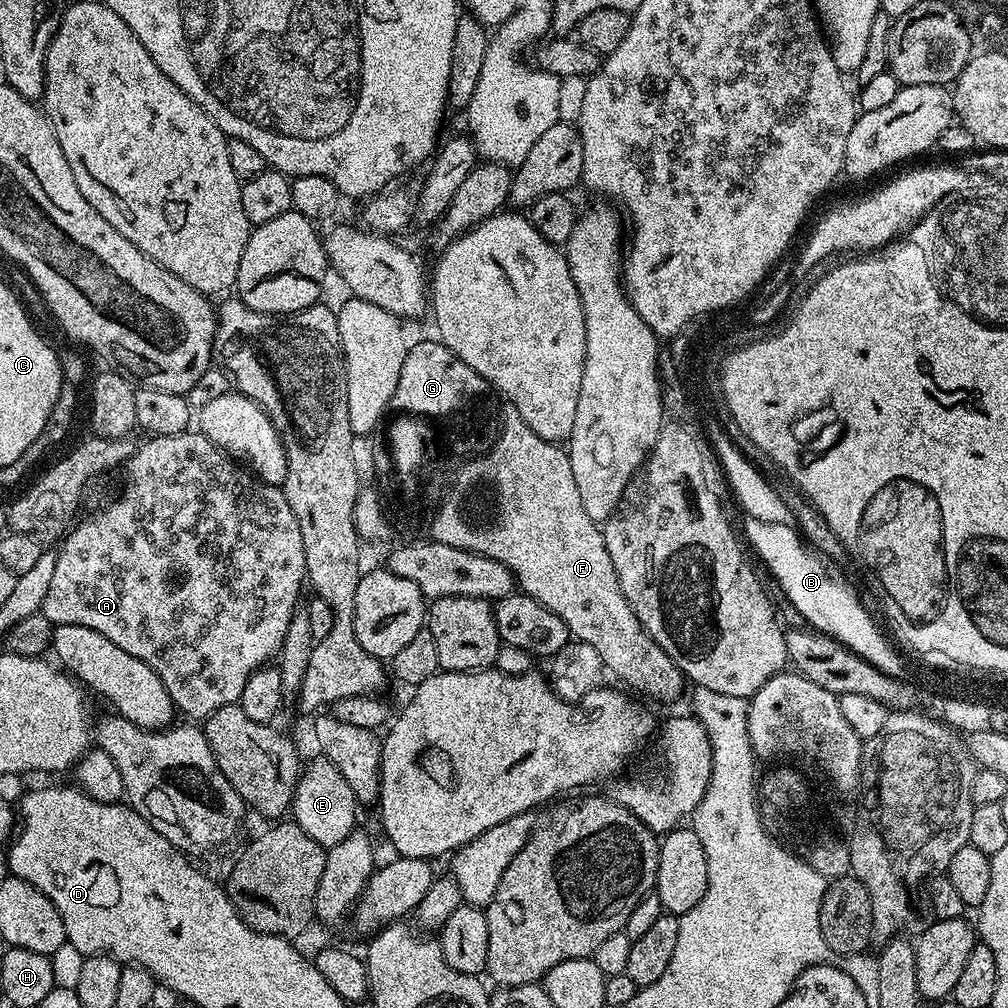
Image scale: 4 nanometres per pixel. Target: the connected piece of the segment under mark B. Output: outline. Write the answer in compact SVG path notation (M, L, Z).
M745 517L743 521L749 542L776 578L789 602L809 623L809 627L840 640L847 648L854 649L860 657L884 673L888 670L896 672L896 666L886 662L886 646L876 630L870 626L867 613L856 606L854 596L846 590L850 582L842 570L840 572L830 561L808 551L799 534L792 528L793 525L789 523L762 523L749 517Z

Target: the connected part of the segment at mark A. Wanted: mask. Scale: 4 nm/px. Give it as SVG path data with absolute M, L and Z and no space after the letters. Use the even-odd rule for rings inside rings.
M198 430L153 436L145 441L123 465L124 489L121 490L120 497L110 501L97 516L84 521L81 519L63 537L64 546L61 549L59 547L56 555L54 578L50 578L50 590L46 590L46 602L42 611L54 626L90 626L90 630L106 634L106 638L110 638L114 646L122 646L126 654L134 654L134 658L146 662L146 666L150 666L150 670L154 670L154 674L162 678L177 709L193 716L188 717L193 721L200 722L204 717L214 714L214 710L237 703L252 675L277 659L282 638L286 638L286 630L290 627L290 618L294 618L302 604L300 591L306 588L306 550L298 518L294 518L294 510L290 510L290 502L286 502L283 487L265 484L256 479L239 463L229 459L221 449L215 448Z

